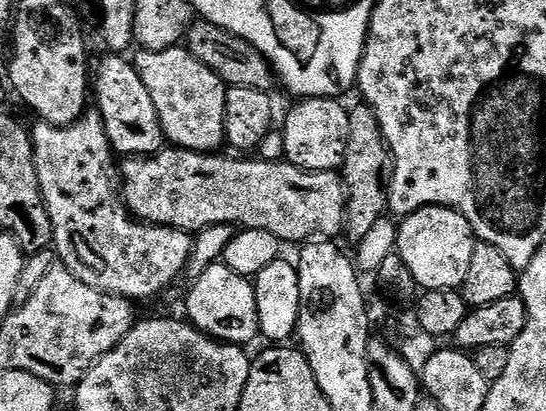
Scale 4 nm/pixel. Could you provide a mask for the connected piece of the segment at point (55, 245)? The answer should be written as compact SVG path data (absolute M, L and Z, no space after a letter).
M96 108L86 109L77 122L66 126L53 126L50 122L42 121L36 125L31 130L35 168L47 216L51 216L51 246L60 265L66 266L81 282L96 290L120 294L130 300L153 298L167 289L180 274L184 275L189 265L194 235L188 230L153 226L150 222L133 217L125 205L119 162L112 144L107 140L100 112Z

